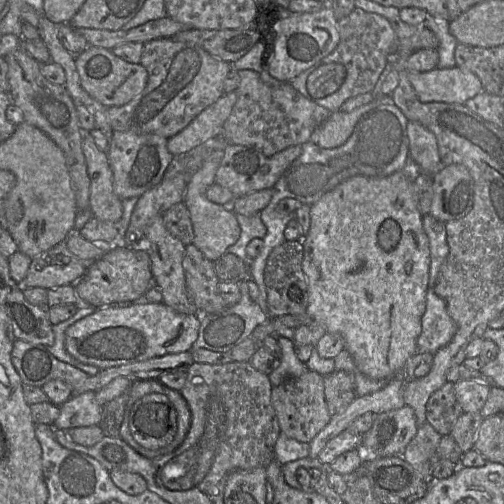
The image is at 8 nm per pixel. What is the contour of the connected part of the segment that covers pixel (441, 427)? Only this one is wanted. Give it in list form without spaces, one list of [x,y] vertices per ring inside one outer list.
[[[446,382],[435,391],[426,404],[426,420],[442,437],[450,434],[462,413],[452,382]]]

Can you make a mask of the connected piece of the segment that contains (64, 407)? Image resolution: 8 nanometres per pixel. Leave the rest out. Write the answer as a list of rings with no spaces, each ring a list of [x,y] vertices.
[[[88,391],[73,395],[59,406],[59,416],[54,428],[69,430],[78,427],[99,425],[102,418],[103,406],[96,400],[96,392]]]

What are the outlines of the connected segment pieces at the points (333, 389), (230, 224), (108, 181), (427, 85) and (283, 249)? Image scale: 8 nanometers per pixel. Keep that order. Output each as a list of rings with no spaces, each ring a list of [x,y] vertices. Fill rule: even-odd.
[[[335,370],[323,377],[324,394],[331,417],[343,412],[357,397],[354,375]]]
[[[214,149],[203,162],[201,167],[190,178],[184,194],[183,203],[186,205],[192,226],[194,244],[210,261],[215,261],[225,254],[228,247],[232,246],[240,237],[240,226],[232,205],[213,203],[206,197],[208,187],[215,184],[217,169],[224,155],[224,149]]]
[[[90,132],[83,133],[82,148],[90,180],[89,209],[99,220],[118,223],[123,214],[123,205],[113,189],[108,153],[97,147]]]
[[[458,66],[427,72],[409,71],[408,79],[420,101],[465,104],[483,91],[474,73]]]
[[[300,240],[285,241],[275,247],[266,260],[264,284],[267,294],[268,320],[282,315],[303,315],[308,306],[308,285],[302,270],[303,245]]]

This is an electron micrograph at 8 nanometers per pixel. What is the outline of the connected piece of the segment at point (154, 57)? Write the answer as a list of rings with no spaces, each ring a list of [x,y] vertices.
[[[172,38],[145,43],[141,64],[148,72],[145,90],[123,106],[107,107],[110,125],[113,131],[155,134],[167,140],[185,129],[224,94],[224,80],[231,71],[230,63],[193,43]]]

